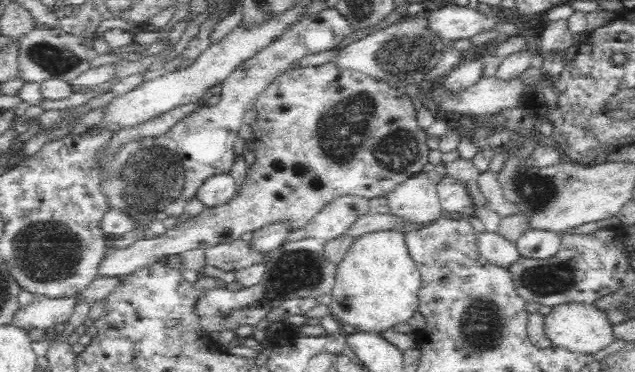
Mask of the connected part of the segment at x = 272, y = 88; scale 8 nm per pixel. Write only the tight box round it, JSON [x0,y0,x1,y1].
[98,62,431,278]

